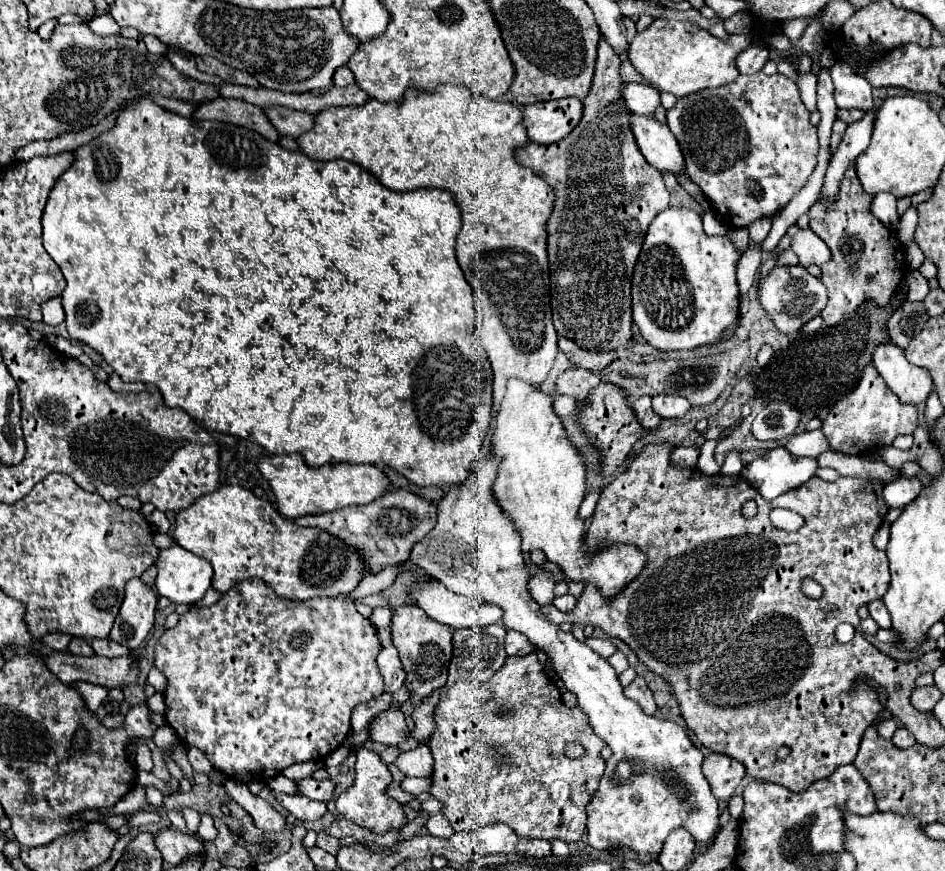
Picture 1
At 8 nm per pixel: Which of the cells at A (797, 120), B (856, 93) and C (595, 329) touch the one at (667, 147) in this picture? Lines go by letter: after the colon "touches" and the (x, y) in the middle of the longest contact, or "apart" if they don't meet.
A: touches (678, 145)
B: apart
C: touches (639, 149)

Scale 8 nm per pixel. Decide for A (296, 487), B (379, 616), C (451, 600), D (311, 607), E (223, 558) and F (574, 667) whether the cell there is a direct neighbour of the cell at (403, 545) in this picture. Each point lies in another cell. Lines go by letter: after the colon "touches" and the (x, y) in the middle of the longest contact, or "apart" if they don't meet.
A: touches (318, 513)
B: apart
C: apart
D: apart
E: touches (336, 537)
F: touches (428, 532)

